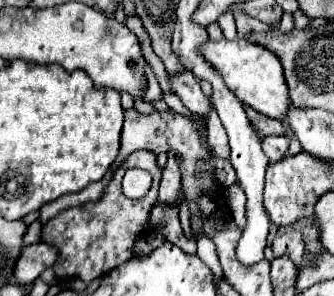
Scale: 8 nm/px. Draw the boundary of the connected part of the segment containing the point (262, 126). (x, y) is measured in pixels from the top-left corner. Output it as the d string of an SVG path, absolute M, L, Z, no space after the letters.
M243 106L249 122L261 136L271 136L271 134L287 134L287 126L279 124L279 120L271 120L259 112L255 112L251 106Z

